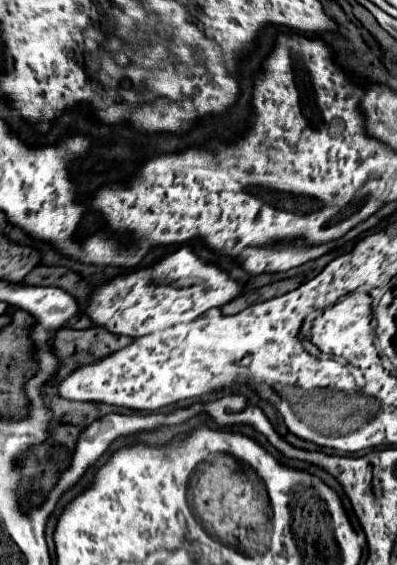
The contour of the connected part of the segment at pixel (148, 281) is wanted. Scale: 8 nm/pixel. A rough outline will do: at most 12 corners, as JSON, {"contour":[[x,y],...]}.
{"contour":[[190,246],[98,286],[86,314],[138,338],[240,294]]}

